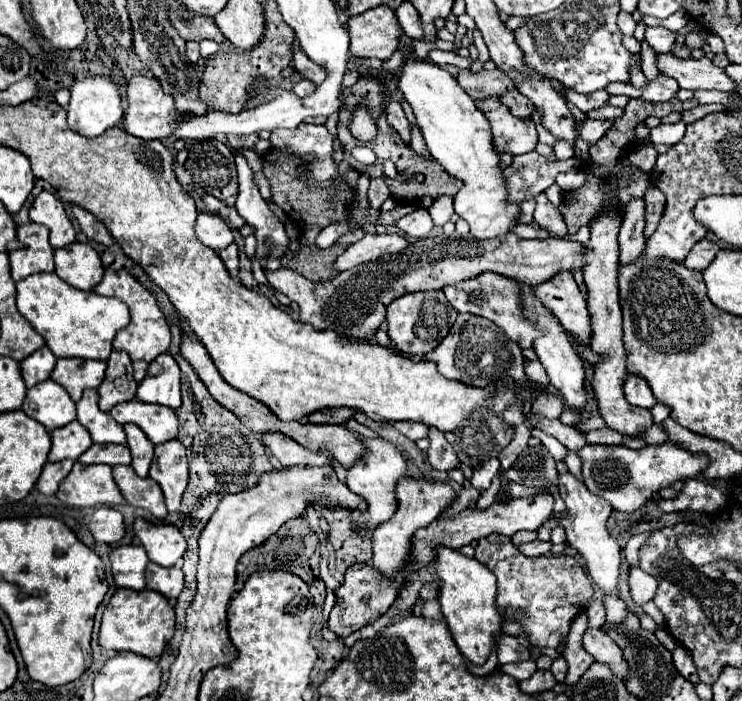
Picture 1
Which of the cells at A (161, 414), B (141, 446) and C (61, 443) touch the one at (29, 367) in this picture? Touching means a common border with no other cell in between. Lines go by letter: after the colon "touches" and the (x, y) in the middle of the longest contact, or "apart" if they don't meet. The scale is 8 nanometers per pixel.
A: apart
B: apart
C: apart

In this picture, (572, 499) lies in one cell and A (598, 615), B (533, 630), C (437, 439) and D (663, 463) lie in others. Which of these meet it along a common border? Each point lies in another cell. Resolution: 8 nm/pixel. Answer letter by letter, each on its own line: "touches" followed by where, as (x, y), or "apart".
A: touches (605, 611)
B: touches (591, 579)
C: apart
D: touches (597, 495)

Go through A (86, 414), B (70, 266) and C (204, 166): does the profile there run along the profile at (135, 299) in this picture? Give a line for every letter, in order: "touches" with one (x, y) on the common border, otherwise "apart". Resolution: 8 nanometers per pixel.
A: apart
B: touches (100, 280)
C: apart

